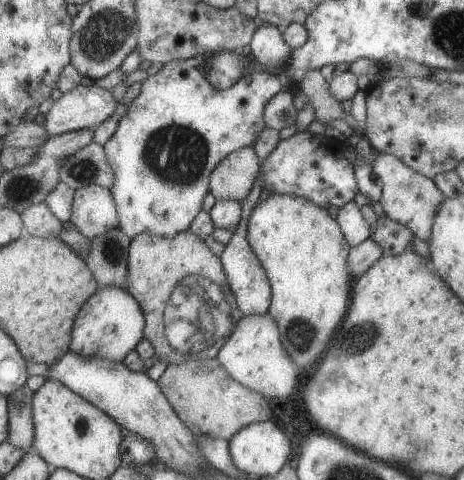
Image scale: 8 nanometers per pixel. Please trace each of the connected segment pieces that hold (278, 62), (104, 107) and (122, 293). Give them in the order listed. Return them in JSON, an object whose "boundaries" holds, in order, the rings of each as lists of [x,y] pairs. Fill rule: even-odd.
{"boundaries":[[[[265,23],[256,28],[252,42],[250,42],[251,55],[272,70],[284,68],[290,60],[292,48],[282,37],[281,31],[272,24]]],[[[93,84],[76,86],[54,101],[52,108],[44,114],[42,124],[48,136],[56,136],[86,128],[96,129],[116,111],[118,101],[110,90]]],[[[98,286],[98,290],[82,304],[71,334],[70,351],[80,356],[108,358],[123,362],[128,352],[136,349],[144,337],[145,317],[138,302],[121,287]]]]}

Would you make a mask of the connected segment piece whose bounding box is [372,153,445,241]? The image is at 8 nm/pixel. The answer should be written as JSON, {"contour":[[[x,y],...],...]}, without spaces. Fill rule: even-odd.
{"contour":[[[377,153],[376,160],[373,160],[372,164],[373,177],[382,187],[379,200],[383,207],[382,213],[406,226],[418,239],[430,240],[432,224],[438,208],[442,206],[444,194],[438,190],[432,179],[415,172],[396,156]]]}

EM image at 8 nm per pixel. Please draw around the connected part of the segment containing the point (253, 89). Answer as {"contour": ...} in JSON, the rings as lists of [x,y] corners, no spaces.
{"contour":[[[204,57],[165,63],[158,73],[142,82],[140,94],[128,106],[112,138],[103,145],[114,172],[110,192],[116,204],[119,228],[131,240],[143,233],[174,238],[180,232],[189,231],[194,218],[202,211],[214,168],[230,152],[246,146],[254,147],[256,138],[267,128],[264,106],[281,92],[283,83],[279,78],[262,70],[252,70],[231,88],[215,89],[204,64]]]}

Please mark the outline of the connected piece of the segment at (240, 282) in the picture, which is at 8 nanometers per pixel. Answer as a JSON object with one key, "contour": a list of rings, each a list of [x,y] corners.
{"contour":[[[256,180],[251,193],[246,198],[246,203],[242,209],[242,220],[237,227],[236,234],[232,236],[230,244],[226,246],[226,249],[222,254],[220,254],[220,261],[224,268],[224,273],[226,274],[228,284],[232,293],[235,295],[238,309],[244,315],[262,315],[267,314],[270,306],[272,304],[272,290],[271,285],[268,280],[268,276],[258,260],[258,256],[254,253],[254,250],[250,247],[248,243],[248,222],[250,221],[250,216],[256,207],[260,194],[262,193],[262,184],[260,181]]]}

